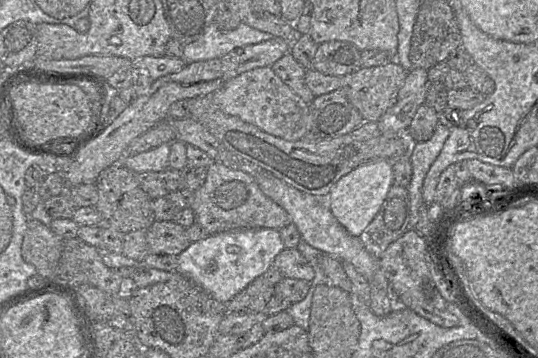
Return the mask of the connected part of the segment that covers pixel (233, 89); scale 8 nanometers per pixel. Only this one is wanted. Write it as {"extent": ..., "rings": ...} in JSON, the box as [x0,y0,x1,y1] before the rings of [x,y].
{"extent":[210,67,313,141],"rings":[[[258,67],[244,72],[225,82],[210,95],[224,113],[288,141],[300,140],[313,128],[309,104],[294,93],[271,67]]]}

